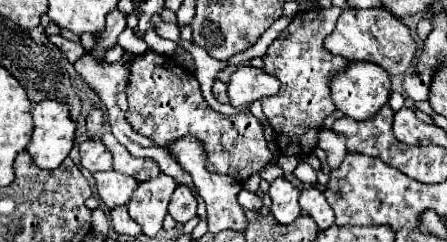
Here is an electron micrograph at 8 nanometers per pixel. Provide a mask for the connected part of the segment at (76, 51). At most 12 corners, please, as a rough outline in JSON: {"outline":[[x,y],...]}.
{"outline":[[60,34],[50,36],[50,42],[64,52],[70,62],[86,52],[82,44],[70,42]]}

